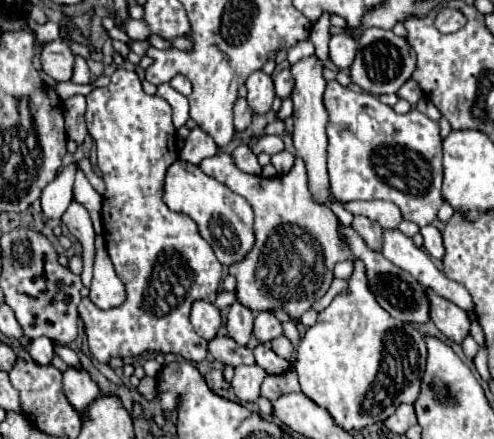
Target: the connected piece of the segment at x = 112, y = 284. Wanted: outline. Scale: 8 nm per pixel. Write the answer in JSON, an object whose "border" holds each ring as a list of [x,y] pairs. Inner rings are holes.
{"border":[[[97,235],[95,239],[95,265],[93,265],[93,283],[91,283],[91,295],[89,299],[99,309],[111,309],[119,307],[125,301],[125,285],[117,277],[109,255],[105,247],[105,239]]]}

